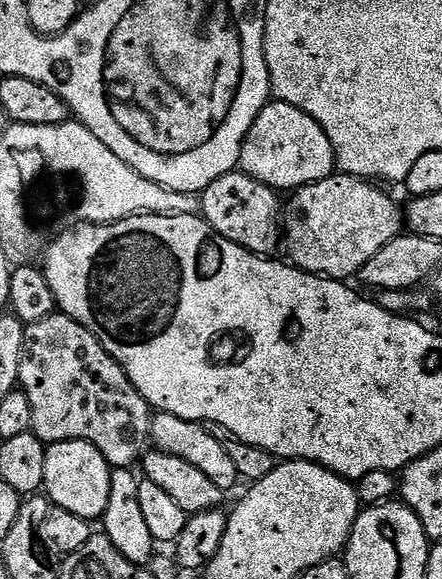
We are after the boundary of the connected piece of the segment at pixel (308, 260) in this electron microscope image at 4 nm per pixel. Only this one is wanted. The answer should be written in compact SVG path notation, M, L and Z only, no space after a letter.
M335 172L322 182L314 182L311 186L301 187L297 191L294 206L298 211L294 214L294 227L290 234L294 237L293 265L310 274L320 274L335 280L350 280L358 271L384 248L393 238L404 230L404 210L394 203L390 194L377 190L373 181L355 178L353 174Z

